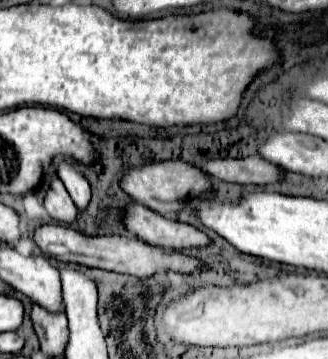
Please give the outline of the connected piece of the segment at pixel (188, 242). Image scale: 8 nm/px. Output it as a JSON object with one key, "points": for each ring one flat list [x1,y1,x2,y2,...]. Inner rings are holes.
{"points":[[131,204,127,208,125,228,137,238,161,248,189,250,189,248,205,248,211,244,211,238,199,228,165,218,141,204]]}

